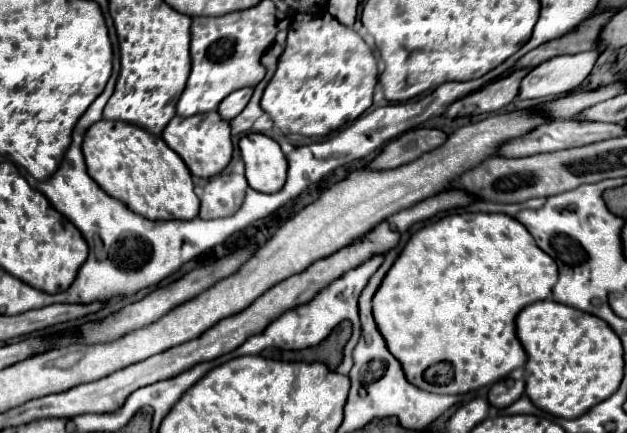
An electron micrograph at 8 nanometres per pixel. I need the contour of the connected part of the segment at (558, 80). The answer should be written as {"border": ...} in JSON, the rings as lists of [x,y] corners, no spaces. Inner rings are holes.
{"border":[[[585,51],[577,55],[559,55],[557,59],[549,59],[547,63],[541,63],[523,77],[517,97],[539,99],[569,93],[585,81],[597,57],[599,57],[597,51]]]}

